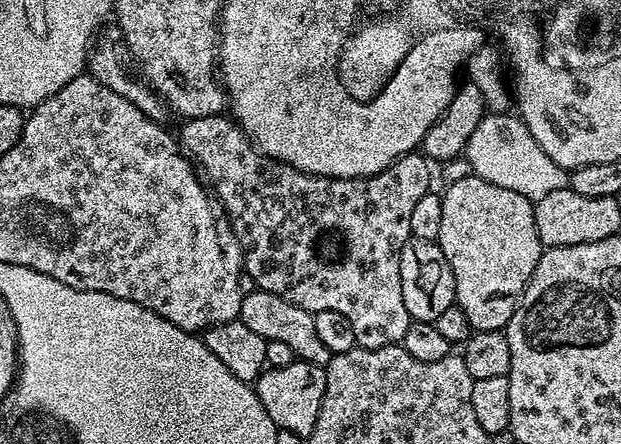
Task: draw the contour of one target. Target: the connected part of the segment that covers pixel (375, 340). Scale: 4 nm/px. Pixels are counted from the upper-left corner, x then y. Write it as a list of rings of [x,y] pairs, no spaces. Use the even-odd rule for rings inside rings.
[[[223,114],[221,116],[209,116],[208,118],[192,118],[191,120],[186,120],[183,123],[183,128],[176,132],[176,139],[178,141],[179,148],[182,149],[183,152],[186,153],[187,157],[201,171],[204,173],[206,171],[205,179],[208,181],[210,179],[209,187],[212,189],[214,187],[213,195],[216,197],[218,195],[217,203],[220,205],[222,203],[222,208],[226,211],[226,216],[230,219],[230,228],[229,231],[232,235],[235,236],[236,239],[240,242],[240,246],[242,247],[242,259],[244,261],[244,272],[247,277],[250,276],[254,279],[253,287],[260,292],[267,292],[268,294],[276,294],[280,298],[284,298],[288,302],[292,302],[296,306],[300,306],[304,310],[308,310],[309,312],[319,312],[320,310],[336,310],[336,314],[344,314],[344,318],[348,318],[348,322],[352,322],[352,330],[356,330],[356,345],[359,348],[383,348],[384,346],[388,346],[389,344],[401,344],[402,339],[404,338],[404,334],[408,330],[408,326],[410,325],[411,319],[408,314],[408,306],[404,306],[404,290],[400,286],[400,258],[402,257],[402,251],[404,250],[404,246],[409,240],[412,239],[410,235],[410,227],[412,226],[412,209],[416,207],[416,202],[420,202],[420,198],[424,198],[424,194],[426,192],[431,191],[432,184],[430,184],[430,168],[432,168],[431,161],[427,160],[425,156],[422,155],[421,151],[415,150],[408,153],[406,156],[401,156],[398,160],[393,160],[392,163],[384,169],[380,174],[376,174],[375,176],[357,176],[356,178],[332,178],[331,176],[307,176],[305,172],[301,172],[300,170],[296,170],[292,166],[288,166],[284,162],[280,162],[279,160],[273,160],[271,156],[263,156],[261,152],[258,151],[257,148],[254,147],[253,144],[250,143],[249,140],[246,139],[245,132],[242,131],[241,128],[238,127],[237,123],[229,115]]]

